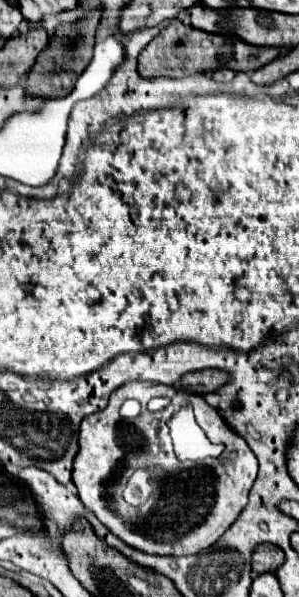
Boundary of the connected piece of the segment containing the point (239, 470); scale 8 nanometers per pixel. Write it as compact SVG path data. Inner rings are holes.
M127 382L111 394L105 410L95 412L81 422L79 454L73 462L73 482L79 490L79 498L113 534L123 538L123 542L127 542L129 546L147 554L185 556L199 554L201 550L209 548L245 508L247 494L255 478L257 458L253 456L245 438L231 430L225 424L223 416L201 396L193 396L187 390L177 390L173 386L153 382ZM153 396L167 396L171 404L159 412L151 412L147 410L147 402ZM127 398L141 402L141 414L137 418L119 416L119 408ZM185 404L195 404L197 422L201 422L201 428L205 430L205 434L209 434L209 440L225 444L225 454L221 458L209 458L205 462L189 464L181 462L173 454L173 446L169 446L167 420L169 416L173 416L173 410L179 410ZM227 454L229 458L225 458ZM135 470L147 470L151 474L153 492L141 506L131 506L123 498L123 488L131 472Z

